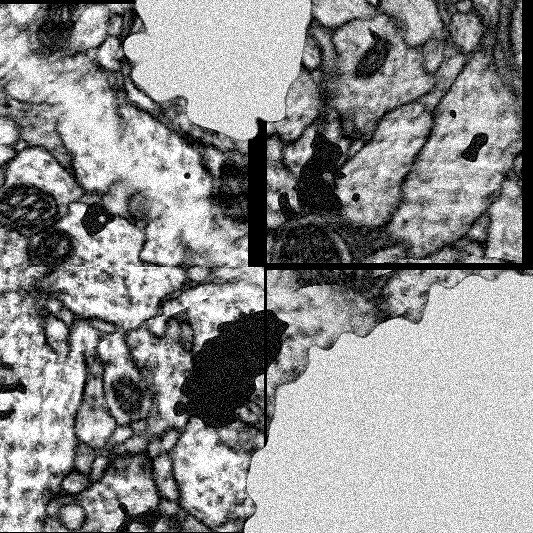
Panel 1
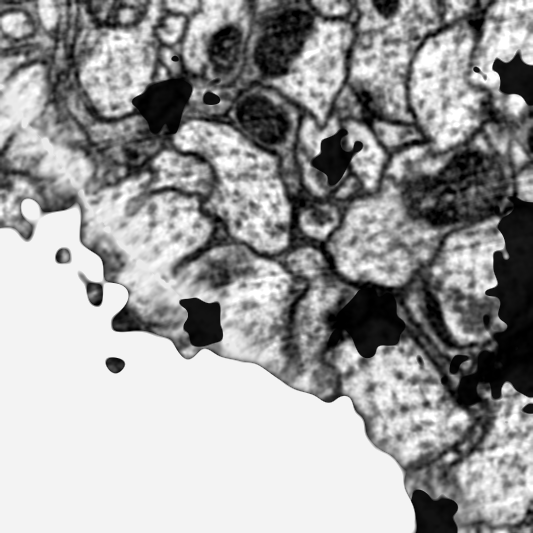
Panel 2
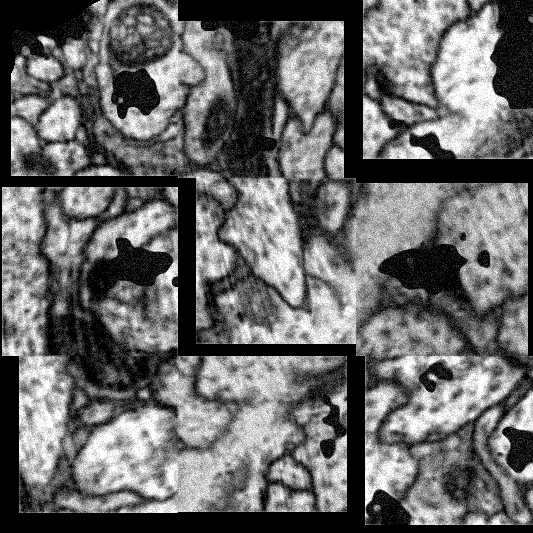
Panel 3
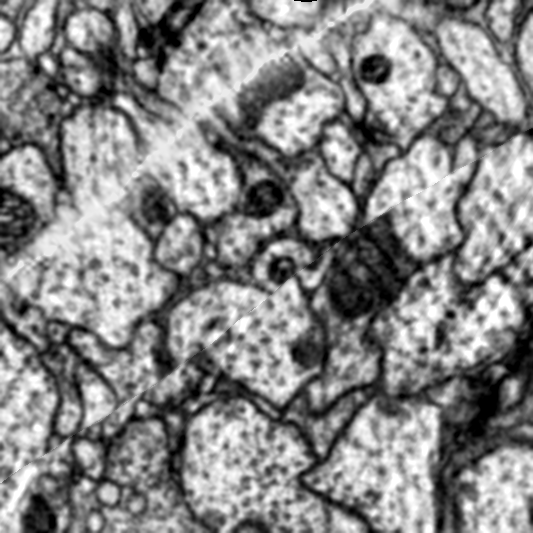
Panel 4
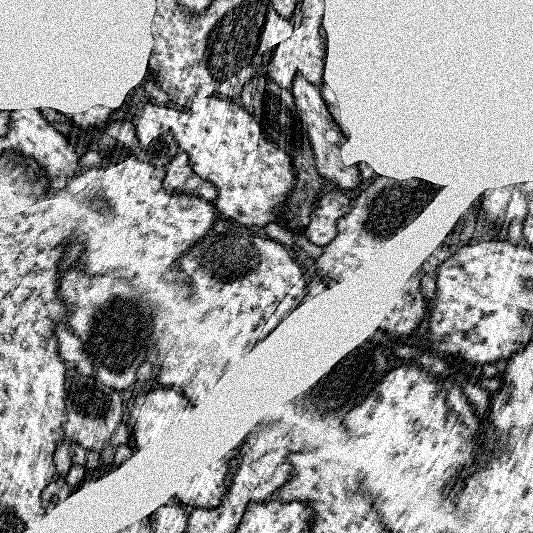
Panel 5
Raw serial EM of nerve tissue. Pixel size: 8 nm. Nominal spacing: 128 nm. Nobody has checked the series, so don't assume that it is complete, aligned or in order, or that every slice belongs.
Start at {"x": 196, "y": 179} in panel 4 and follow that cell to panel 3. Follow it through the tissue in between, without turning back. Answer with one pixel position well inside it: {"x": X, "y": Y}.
{"x": 268, "y": 239}

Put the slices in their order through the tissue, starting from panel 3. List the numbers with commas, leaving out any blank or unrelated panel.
3, 2, 5, 1, 4

